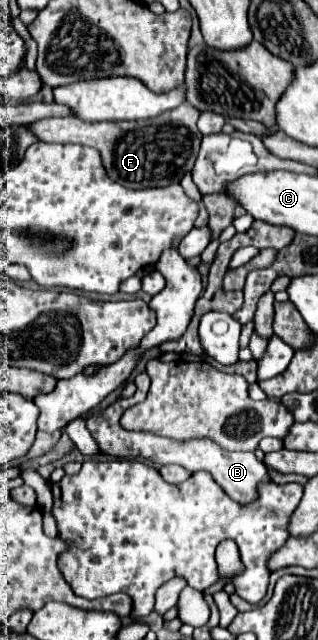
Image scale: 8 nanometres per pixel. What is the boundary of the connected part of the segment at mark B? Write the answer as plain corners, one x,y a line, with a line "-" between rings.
133,396
131,398
121,398
107,408
99,410
91,418
87,418
87,428
93,434
93,438
99,442
99,448
107,456
115,458
137,458
137,460
149,460
153,464
179,464
185,466
189,472
199,472
207,470
213,474
215,482
237,502
249,504
257,498
257,484
259,482
269,482
269,474
263,462
255,458
253,452
229,452
223,450
221,446
215,446
215,442
209,442
209,438
191,438
191,440
173,440
173,438
163,438
159,434
151,432
129,432
121,428
119,418
121,414
133,406

